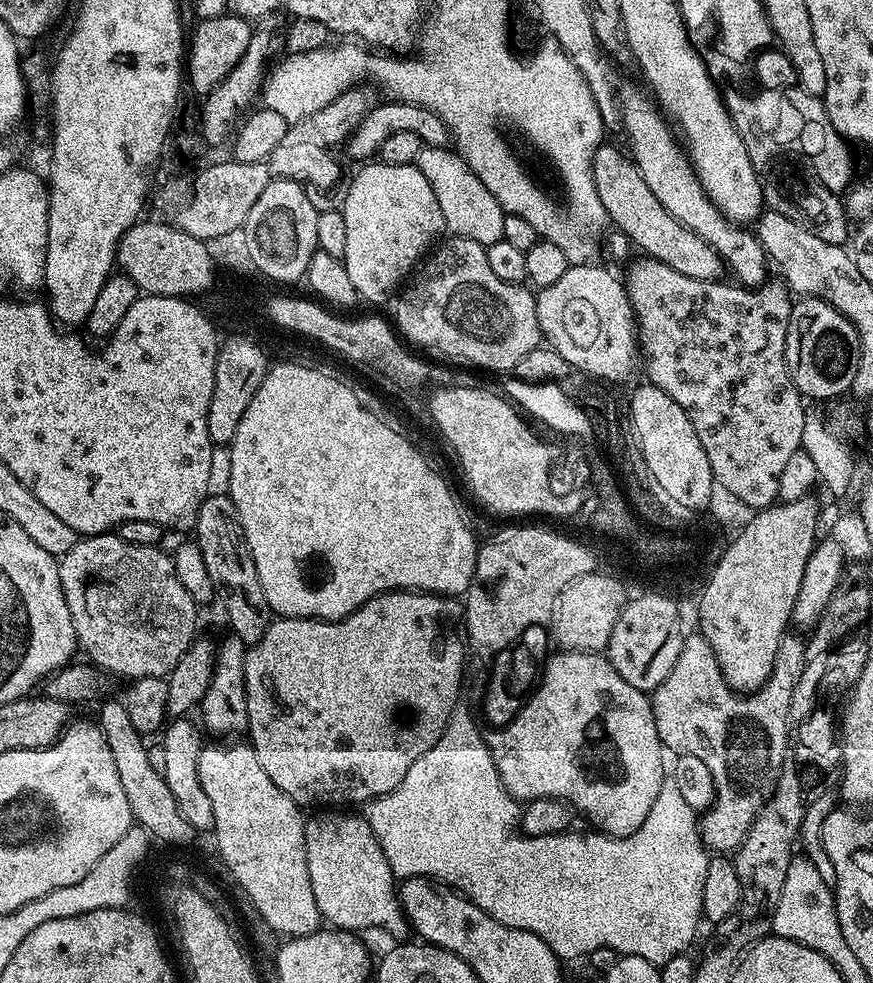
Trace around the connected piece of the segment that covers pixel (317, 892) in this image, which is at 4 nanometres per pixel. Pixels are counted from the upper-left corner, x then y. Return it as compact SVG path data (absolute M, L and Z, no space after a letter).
M320 816L317 820L309 819L304 825L304 849L310 870L310 887L314 890L314 902L318 902L318 910L325 921L328 920L336 930L360 930L356 928L384 928L396 938L409 935L410 925L404 918L398 901L398 888L390 866L386 862L386 854L378 846L372 827L367 819L360 816Z

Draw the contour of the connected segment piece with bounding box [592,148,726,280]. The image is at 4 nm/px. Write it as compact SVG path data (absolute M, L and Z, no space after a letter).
M597 148L592 169L603 215L608 215L617 224L615 227L633 245L638 244L643 253L661 260L663 264L669 264L674 270L678 270L678 274L686 274L686 278L720 280L725 275L726 266L716 251L709 247L697 232L691 232L681 220L673 218L670 210L666 210L666 207L658 202L654 190L646 186L635 163L617 151Z

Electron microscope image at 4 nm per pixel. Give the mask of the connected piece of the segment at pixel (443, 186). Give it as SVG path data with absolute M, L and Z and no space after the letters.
M424 147L418 154L415 165L430 182L434 190L434 198L438 198L438 206L442 206L445 229L453 237L470 238L482 245L493 244L504 239L504 208L482 186L476 173L468 167L461 155L448 152L445 147Z

